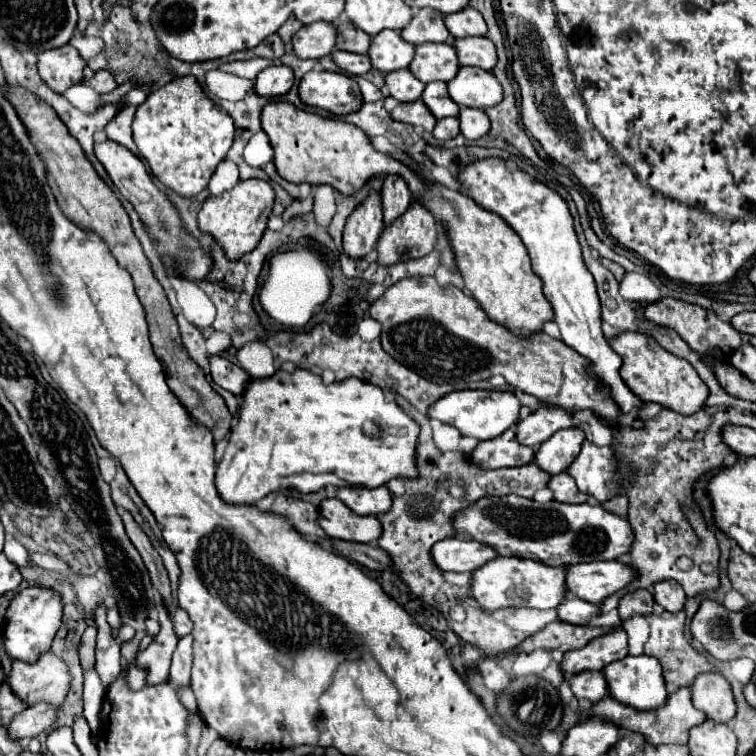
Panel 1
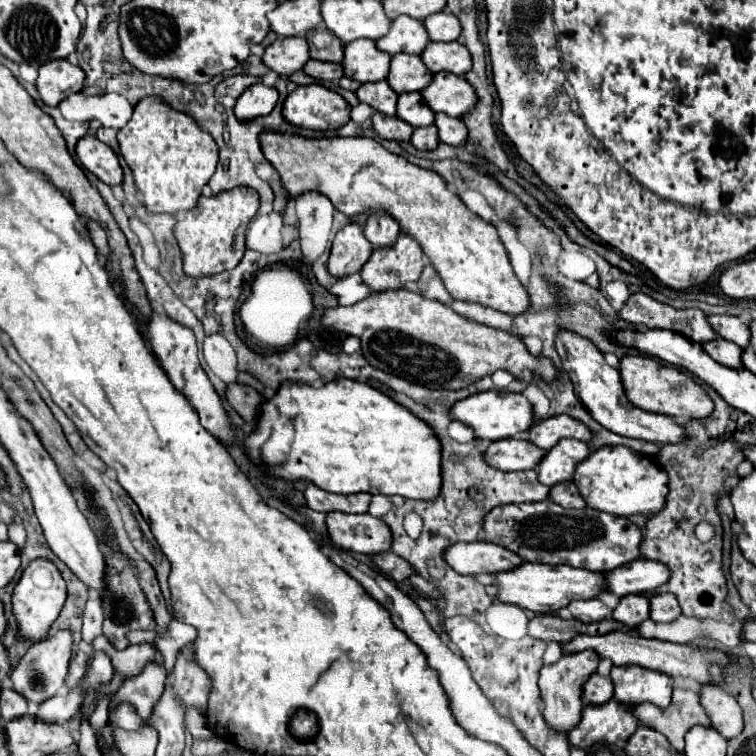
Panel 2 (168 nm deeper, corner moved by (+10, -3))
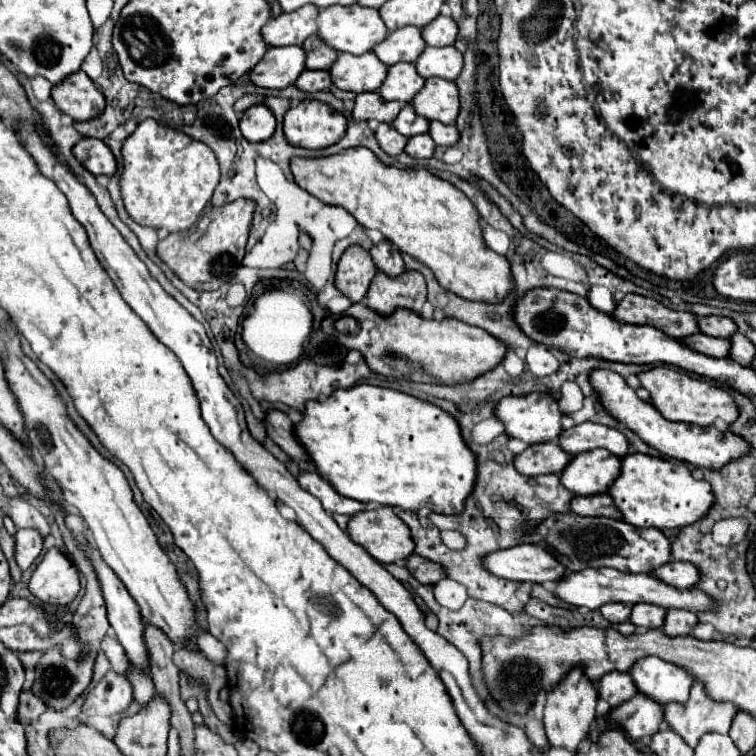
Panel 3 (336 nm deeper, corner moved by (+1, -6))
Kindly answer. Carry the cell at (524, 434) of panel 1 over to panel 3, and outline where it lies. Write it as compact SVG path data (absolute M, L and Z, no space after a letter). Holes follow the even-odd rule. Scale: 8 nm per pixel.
M582 423L572 429L566 429L558 437L558 443L572 455L592 451L598 447L604 447L618 457L624 457L626 453L630 453L630 443L624 433L620 433L614 427L606 427L598 423Z

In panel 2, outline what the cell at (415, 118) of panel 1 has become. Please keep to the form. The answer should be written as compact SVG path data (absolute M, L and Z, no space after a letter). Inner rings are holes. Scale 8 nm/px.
M375 112L373 114L373 128L375 128L375 132L381 136L381 138L393 138L393 140L409 140L411 138L411 134L413 134L413 126L409 126L409 124L405 124L401 118L397 118L397 116L385 116L385 114L381 114L381 112Z

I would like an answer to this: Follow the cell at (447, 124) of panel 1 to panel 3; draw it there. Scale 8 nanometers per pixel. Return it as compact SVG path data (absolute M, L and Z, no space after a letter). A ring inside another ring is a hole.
M426 133L418 137L410 137L404 151L416 159L430 159L434 155L434 141Z

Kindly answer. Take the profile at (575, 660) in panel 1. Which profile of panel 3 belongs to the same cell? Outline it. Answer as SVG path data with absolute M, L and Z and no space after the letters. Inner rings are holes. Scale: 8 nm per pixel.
M580 667L570 671L570 675L554 691L548 693L548 699L544 705L544 731L546 731L550 747L562 747L562 749L568 749L570 753L576 753L576 749L588 735L590 723L596 717L596 711L594 711L596 699L598 699L598 695L596 695L590 679L586 679L586 675L582 675Z

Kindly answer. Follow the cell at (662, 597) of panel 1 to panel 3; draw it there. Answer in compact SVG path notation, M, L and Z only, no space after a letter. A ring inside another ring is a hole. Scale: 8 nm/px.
M668 611L664 621L664 633L670 637L690 635L696 623L698 623L698 617L692 611Z

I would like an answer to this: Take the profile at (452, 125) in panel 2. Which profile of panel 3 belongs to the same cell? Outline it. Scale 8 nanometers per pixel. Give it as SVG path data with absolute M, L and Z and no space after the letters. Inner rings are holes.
M430 123L428 135L432 137L434 145L442 145L442 147L450 147L450 145L456 145L456 141L458 141L458 129L456 129L454 125Z

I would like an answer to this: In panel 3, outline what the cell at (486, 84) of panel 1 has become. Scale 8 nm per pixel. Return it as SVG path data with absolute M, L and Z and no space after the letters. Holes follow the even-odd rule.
M426 79L424 87L414 99L410 101L416 115L426 117L428 121L440 121L444 125L454 123L458 117L458 87L446 79Z

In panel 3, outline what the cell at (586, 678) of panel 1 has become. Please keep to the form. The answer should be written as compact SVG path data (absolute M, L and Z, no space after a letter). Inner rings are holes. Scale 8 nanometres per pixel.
M614 671L600 679L600 697L604 701L608 701L610 707L622 705L624 701L632 699L636 693L638 693L638 689L634 687L634 681L628 673Z

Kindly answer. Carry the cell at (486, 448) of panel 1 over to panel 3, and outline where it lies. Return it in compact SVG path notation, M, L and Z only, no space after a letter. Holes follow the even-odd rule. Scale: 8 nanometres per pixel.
M550 441L542 445L530 445L524 453L516 455L514 465L522 475L544 475L562 473L570 459L570 453L566 453L556 441Z

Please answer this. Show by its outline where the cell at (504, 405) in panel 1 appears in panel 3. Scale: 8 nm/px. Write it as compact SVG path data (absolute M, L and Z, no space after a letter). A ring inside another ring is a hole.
M540 391L522 397L506 397L496 407L496 417L506 425L506 433L528 445L556 441L558 435L562 433L562 415L564 413L560 411L558 401L550 393L540 393Z

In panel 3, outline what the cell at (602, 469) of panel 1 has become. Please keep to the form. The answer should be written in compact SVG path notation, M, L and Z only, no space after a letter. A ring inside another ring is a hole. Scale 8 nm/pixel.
M642 453L622 457L622 475L610 487L614 505L622 511L624 521L634 527L656 529L682 529L706 517L714 505L714 491L706 479L696 479L686 463L664 461Z

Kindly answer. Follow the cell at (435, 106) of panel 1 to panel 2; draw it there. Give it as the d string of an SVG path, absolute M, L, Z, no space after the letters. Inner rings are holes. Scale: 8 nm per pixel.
M405 92L397 102L397 116L415 128L429 126L435 122L435 112L423 102L421 92Z

